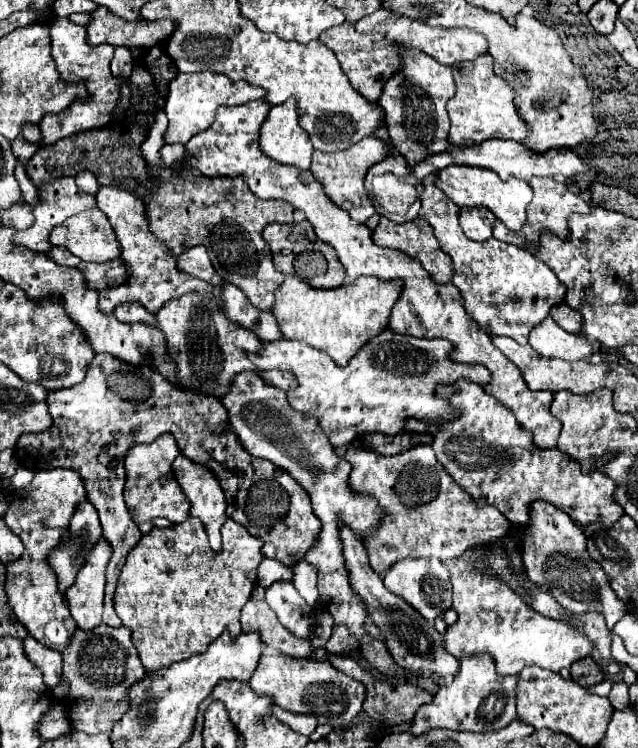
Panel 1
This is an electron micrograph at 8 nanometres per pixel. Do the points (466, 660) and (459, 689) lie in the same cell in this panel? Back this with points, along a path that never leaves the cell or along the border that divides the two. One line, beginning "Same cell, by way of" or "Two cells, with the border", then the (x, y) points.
Same cell, by way of (466, 675)

